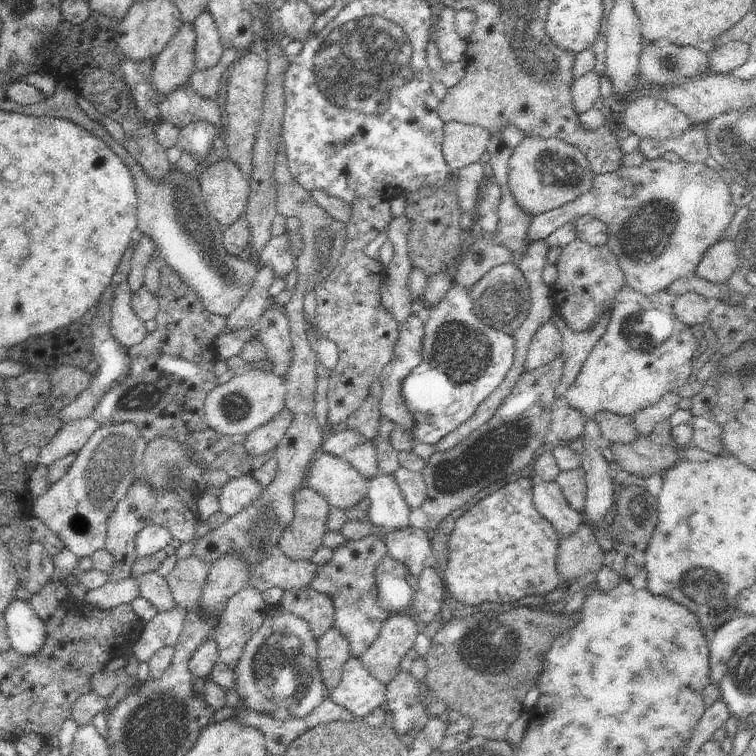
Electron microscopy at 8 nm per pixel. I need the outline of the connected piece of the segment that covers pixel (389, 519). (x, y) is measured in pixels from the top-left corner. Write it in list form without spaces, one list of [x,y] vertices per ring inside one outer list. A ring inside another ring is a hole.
[[[378,472],[370,480],[370,488],[367,497],[371,500],[367,516],[377,527],[384,532],[399,531],[408,526],[408,518],[411,515],[409,504],[406,502],[395,475]]]

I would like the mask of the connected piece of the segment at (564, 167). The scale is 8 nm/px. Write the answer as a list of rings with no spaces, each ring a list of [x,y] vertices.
[[[528,136],[516,146],[510,157],[507,185],[518,206],[535,217],[586,194],[592,188],[595,176],[586,155],[577,146],[554,137]]]

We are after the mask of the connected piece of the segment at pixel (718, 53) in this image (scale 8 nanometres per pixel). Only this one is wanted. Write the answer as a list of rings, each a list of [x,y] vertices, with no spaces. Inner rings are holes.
[[[732,41],[726,45],[716,46],[708,43],[710,71],[713,73],[729,73],[742,66],[749,57],[749,43]]]

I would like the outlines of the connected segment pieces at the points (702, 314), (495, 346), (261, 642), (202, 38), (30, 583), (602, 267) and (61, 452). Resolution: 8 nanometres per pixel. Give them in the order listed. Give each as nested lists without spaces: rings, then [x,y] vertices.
[[[697,292],[680,295],[673,304],[673,312],[684,325],[707,325],[709,314],[712,310],[712,302]]]
[[[455,285],[434,308],[424,314],[423,359],[404,379],[401,388],[406,406],[415,420],[415,428],[410,432],[416,443],[436,445],[449,432],[457,429],[502,384],[512,366],[516,352],[513,335],[492,328],[479,319],[479,313],[469,297],[470,291],[471,288]]]
[[[283,610],[276,617],[265,617],[262,626],[243,646],[236,678],[236,690],[240,696],[240,704],[280,720],[300,718],[310,714],[310,711],[326,698],[327,690],[318,670],[317,640],[313,637],[309,624],[290,611]]]
[[[208,10],[193,22],[193,29],[196,33],[193,52],[195,68],[204,72],[218,64],[223,48],[213,16]]]
[[[30,542],[27,552],[28,579],[26,588],[30,594],[37,595],[54,576],[53,554],[45,550],[40,542]]]
[[[575,238],[561,250],[554,265],[557,279],[550,288],[552,304],[575,333],[591,329],[606,311],[613,308],[617,294],[627,284],[617,258],[607,244],[592,246]]]
[[[92,416],[82,420],[76,419],[61,426],[61,429],[50,437],[51,441],[40,450],[36,460],[38,466],[44,465],[47,467],[69,454],[78,454],[92,434],[101,426]]]

